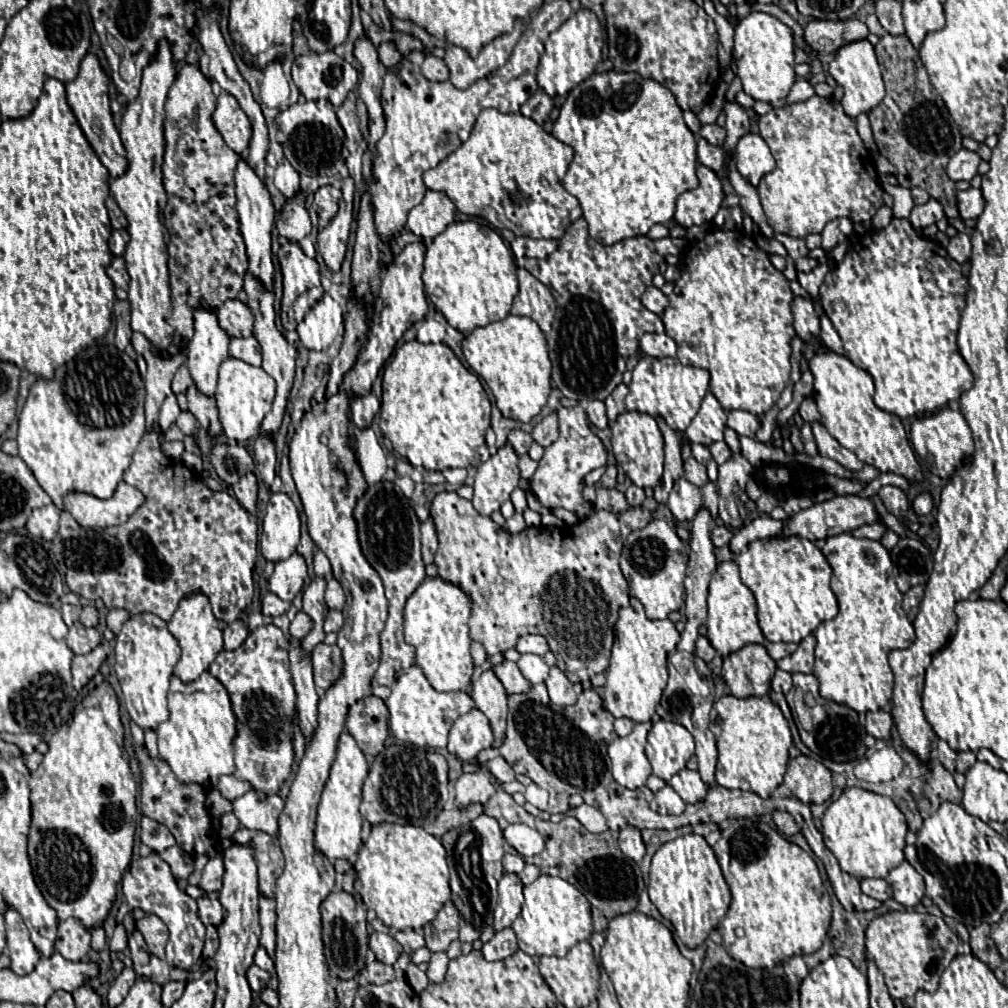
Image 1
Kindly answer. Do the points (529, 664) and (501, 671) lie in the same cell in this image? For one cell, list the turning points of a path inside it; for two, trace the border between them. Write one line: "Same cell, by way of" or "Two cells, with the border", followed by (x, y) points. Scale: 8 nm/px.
Two cells, with the border (517, 662), (520, 672), (522, 672), (522, 674), (533, 685)

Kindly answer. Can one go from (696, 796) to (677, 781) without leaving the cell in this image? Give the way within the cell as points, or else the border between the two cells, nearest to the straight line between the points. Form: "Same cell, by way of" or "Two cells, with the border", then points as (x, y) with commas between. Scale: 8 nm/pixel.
Same cell, by way of (686, 794)

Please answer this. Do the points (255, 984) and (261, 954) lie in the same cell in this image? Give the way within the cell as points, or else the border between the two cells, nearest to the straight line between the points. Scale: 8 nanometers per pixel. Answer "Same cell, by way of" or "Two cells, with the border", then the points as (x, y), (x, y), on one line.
Two cells, with the border (253, 963), (255, 964), (255, 966), (258, 966), (258, 968), (262, 968), (262, 970), (267, 970), (269, 973), (272, 974)

